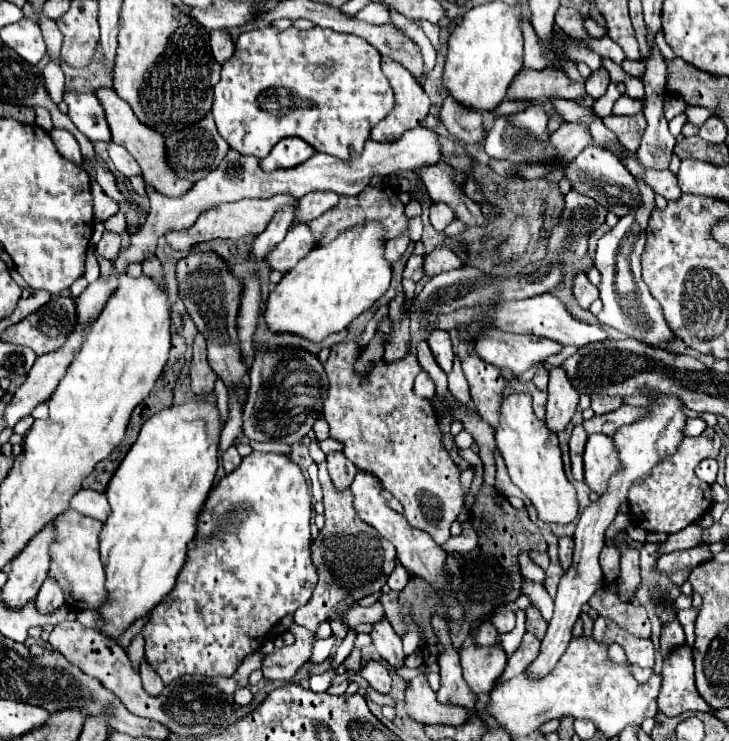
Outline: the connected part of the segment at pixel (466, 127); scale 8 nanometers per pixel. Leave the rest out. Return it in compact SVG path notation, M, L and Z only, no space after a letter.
M448 97L440 109L440 121L448 127L450 135L464 143L478 143L484 137L482 113L462 109L452 97Z

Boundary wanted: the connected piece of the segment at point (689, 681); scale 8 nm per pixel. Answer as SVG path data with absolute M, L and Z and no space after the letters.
M686 643L666 655L662 677L664 681L658 695L658 707L664 715L676 717L684 711L700 711L712 715L712 709L696 691L692 649Z

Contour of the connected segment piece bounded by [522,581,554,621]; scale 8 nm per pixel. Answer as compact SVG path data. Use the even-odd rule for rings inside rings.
M524 581L524 583L522 583L522 595L526 595L526 597L532 601L532 605L544 615L546 621L552 619L554 601L552 601L552 597L548 595L548 591L544 589L544 585L532 583L532 581Z

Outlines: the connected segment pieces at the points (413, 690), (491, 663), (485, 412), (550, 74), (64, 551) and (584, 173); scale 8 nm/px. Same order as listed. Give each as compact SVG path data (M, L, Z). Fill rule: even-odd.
M420 673L412 679L410 687L406 689L406 713L424 723L446 723L446 725L460 725L468 719L468 711L462 707L454 707L448 703L438 703L434 691L428 685L426 673Z
M478 645L458 647L456 651L460 653L460 663L468 687L476 695L490 693L506 667L508 659L506 653L498 647L478 647Z
M470 353L462 361L462 371L470 385L470 397L478 415L496 429L500 421L500 403L506 397L508 385L500 369L480 359L476 353Z
M550 67L544 71L536 69L522 69L508 89L508 99L542 99L548 95L576 99L584 95L584 83L572 81L568 73L560 67ZM554 87L554 93L550 91Z
M68 509L66 513L58 515L54 521L54 541L50 547L50 569L48 577L54 579L60 589L64 591L66 605L82 611L82 609L98 609L98 605L106 597L106 587L104 587L104 567L100 563L100 553L98 553L98 535L102 531L102 523L80 515L74 509Z
M600 145L586 147L576 159L572 159L572 163L564 163L562 171L574 191L592 197L596 203L600 203L618 217L624 217L636 207L640 207L640 191L636 187L636 179L630 175L630 171L620 163L620 159L612 151Z

